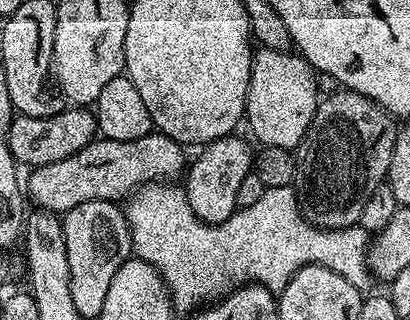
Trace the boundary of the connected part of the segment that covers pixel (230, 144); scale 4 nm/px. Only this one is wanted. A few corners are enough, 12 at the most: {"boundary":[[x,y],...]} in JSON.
{"boundary":[[240,136],[218,138],[185,170],[189,208],[219,226],[253,173]]}

